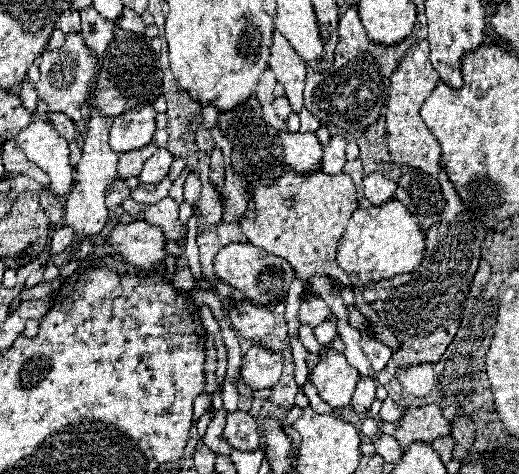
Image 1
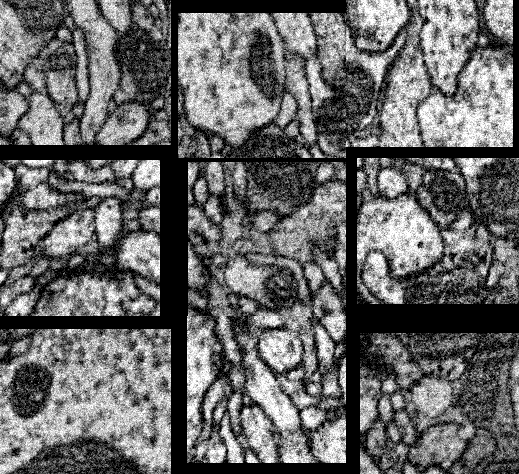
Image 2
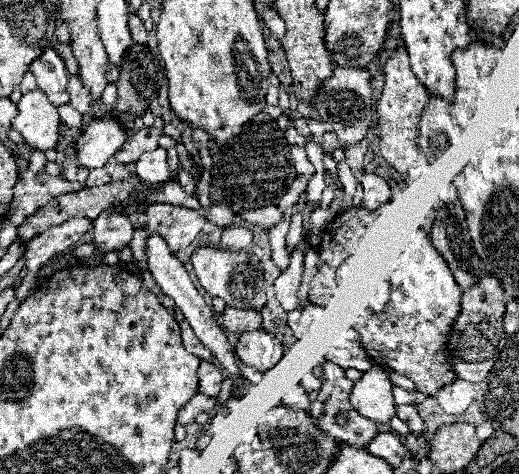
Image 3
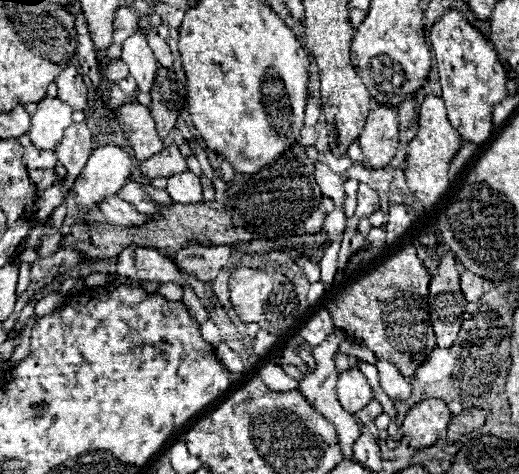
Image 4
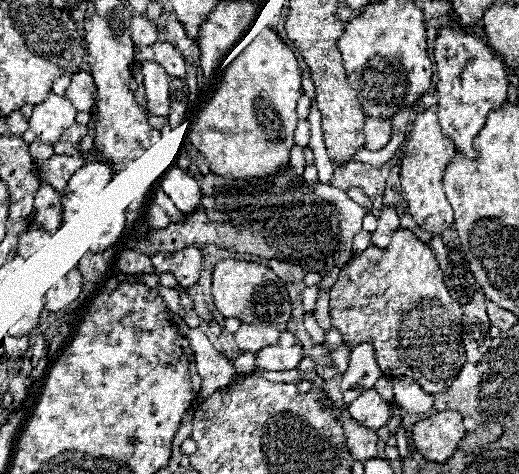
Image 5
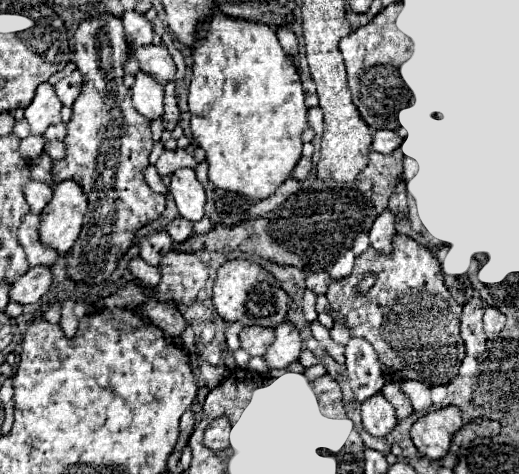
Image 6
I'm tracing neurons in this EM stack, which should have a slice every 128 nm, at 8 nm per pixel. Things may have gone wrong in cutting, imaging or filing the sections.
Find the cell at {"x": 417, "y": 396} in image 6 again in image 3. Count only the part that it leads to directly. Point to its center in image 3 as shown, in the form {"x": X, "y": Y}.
{"x": 404, "y": 397}

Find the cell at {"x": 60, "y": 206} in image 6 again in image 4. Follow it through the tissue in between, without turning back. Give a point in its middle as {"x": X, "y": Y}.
{"x": 108, "y": 168}

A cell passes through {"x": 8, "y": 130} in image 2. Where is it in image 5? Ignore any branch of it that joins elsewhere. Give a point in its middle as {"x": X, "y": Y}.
{"x": 15, "y": 125}

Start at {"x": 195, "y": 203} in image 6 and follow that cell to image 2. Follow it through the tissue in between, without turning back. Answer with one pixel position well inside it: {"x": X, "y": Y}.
{"x": 154, "y": 171}

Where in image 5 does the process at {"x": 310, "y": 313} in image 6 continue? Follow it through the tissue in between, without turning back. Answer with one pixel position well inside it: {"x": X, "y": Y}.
{"x": 310, "y": 295}

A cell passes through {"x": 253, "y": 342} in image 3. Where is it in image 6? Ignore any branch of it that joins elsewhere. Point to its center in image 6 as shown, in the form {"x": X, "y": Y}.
{"x": 287, "y": 348}

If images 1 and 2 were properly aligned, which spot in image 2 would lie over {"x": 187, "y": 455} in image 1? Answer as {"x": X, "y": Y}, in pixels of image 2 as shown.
{"x": 200, "y": 444}

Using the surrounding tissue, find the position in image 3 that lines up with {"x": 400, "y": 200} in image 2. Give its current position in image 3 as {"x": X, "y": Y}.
{"x": 383, "y": 202}

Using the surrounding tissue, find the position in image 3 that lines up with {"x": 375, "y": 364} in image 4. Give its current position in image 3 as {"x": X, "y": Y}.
{"x": 406, "y": 387}

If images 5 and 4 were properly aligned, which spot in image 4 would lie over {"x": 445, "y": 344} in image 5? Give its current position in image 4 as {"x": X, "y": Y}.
{"x": 424, "y": 324}

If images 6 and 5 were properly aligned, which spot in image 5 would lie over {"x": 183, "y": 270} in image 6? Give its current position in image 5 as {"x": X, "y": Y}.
{"x": 179, "y": 270}

